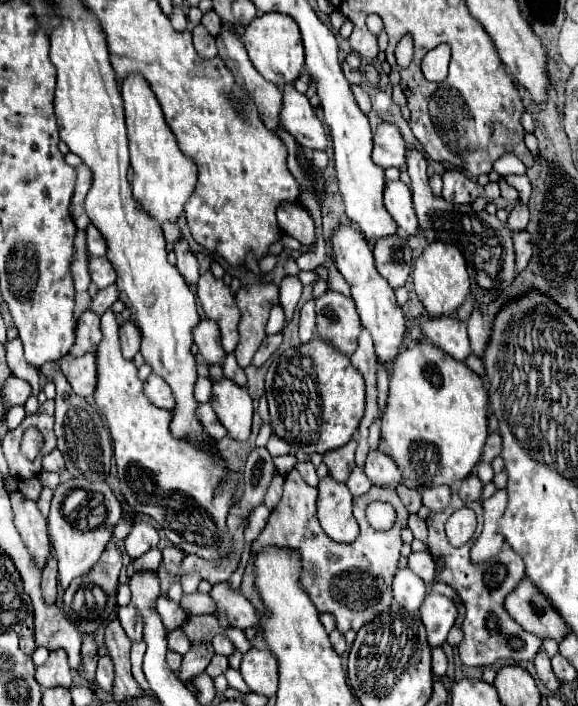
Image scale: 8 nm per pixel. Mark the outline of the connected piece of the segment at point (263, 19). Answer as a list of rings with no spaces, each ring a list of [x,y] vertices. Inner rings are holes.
[[[263,13],[257,19],[253,19],[243,35],[243,43],[245,49],[249,53],[249,59],[253,63],[253,67],[271,83],[283,87],[287,83],[293,83],[305,63],[303,57],[303,43],[301,43],[301,35],[299,35],[299,27],[297,23],[283,13]]]

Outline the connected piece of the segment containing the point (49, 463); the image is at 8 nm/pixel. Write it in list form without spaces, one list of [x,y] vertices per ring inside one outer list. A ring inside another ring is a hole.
[[[53,449],[49,455],[43,455],[43,469],[47,469],[47,471],[59,471],[61,473],[65,469],[63,455],[57,449]]]

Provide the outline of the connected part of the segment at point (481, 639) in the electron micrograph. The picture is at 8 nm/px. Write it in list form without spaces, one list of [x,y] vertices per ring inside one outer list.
[[[453,495],[451,503],[447,505],[447,511],[429,511],[429,515],[427,515],[431,551],[435,555],[443,555],[443,559],[445,559],[445,567],[441,571],[437,571],[437,581],[451,585],[467,609],[467,615],[463,621],[465,637],[463,637],[461,645],[457,647],[459,657],[469,667],[491,665],[497,659],[531,661],[537,655],[537,651],[541,649],[541,639],[535,637],[533,633],[527,633],[523,627],[519,627],[519,623],[515,623],[515,619],[511,619],[503,607],[505,597],[517,587],[519,579],[523,579],[523,575],[525,575],[523,559],[519,555],[515,555],[515,551],[511,551],[511,547],[503,547],[495,555],[495,559],[489,559],[485,565],[471,563],[469,549],[475,543],[477,533],[463,547],[451,547],[445,537],[443,525],[447,521],[447,517],[459,507],[463,507],[463,501],[457,495]]]

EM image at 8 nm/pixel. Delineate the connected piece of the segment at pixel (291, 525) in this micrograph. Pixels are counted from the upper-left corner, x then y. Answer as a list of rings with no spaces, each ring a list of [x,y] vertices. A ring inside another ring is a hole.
[[[291,471],[283,485],[283,495],[277,507],[271,511],[269,521],[261,535],[253,541],[255,551],[263,551],[263,547],[283,547],[295,549],[301,559],[303,569],[303,589],[311,593],[311,601],[319,613],[333,613],[337,619],[337,631],[345,633],[349,629],[359,631],[365,623],[369,623],[377,611],[387,611],[391,607],[391,581],[397,571],[401,541],[401,527],[407,525],[407,509],[397,497],[393,489],[371,487],[367,495],[353,499],[353,517],[359,525],[359,537],[351,543],[335,543],[327,539],[325,531],[317,519],[317,487],[311,487],[303,481],[299,471]],[[373,501],[383,501],[393,505],[395,523],[387,531],[377,531],[369,525],[365,509]]]

